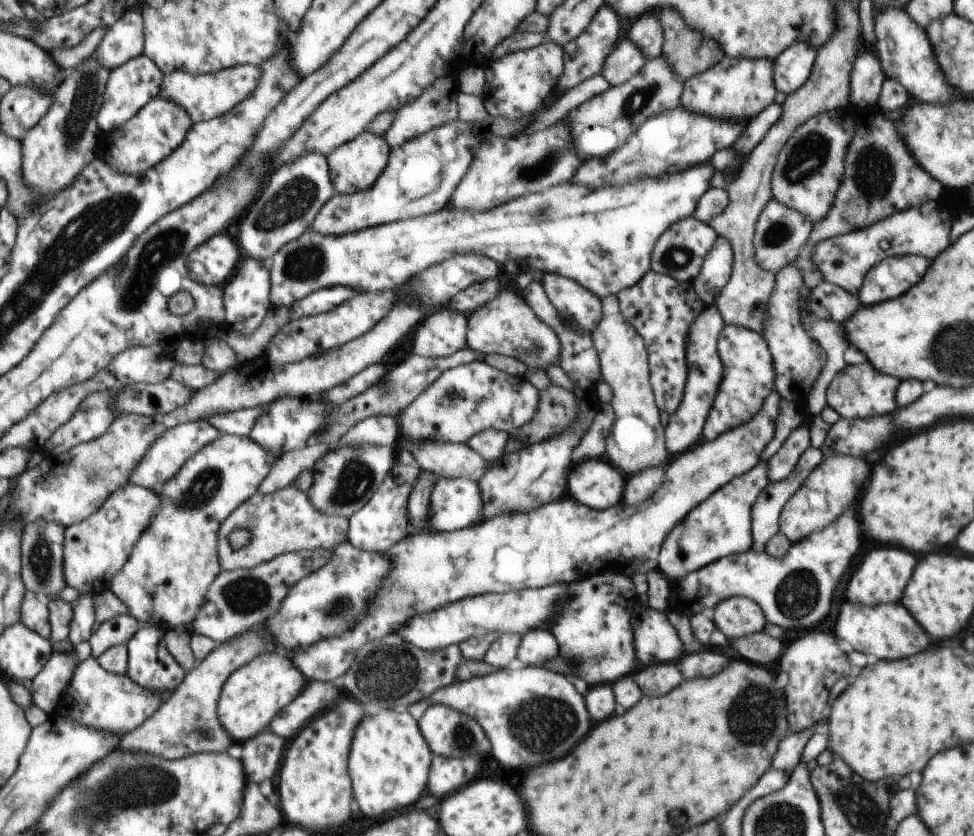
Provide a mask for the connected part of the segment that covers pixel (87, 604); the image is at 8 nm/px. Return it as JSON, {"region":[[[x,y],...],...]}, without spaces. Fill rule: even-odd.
{"region":[[[84,593],[78,597],[78,600],[71,602],[72,604],[72,626],[71,634],[68,638],[74,647],[82,642],[89,642],[90,636],[96,629],[96,617],[94,614],[93,595]]]}

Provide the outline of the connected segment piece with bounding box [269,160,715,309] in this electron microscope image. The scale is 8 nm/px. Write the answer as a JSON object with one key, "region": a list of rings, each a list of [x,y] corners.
{"region":[[[706,161],[696,168],[666,176],[666,178],[638,178],[624,186],[602,186],[589,189],[582,184],[559,184],[542,192],[520,196],[492,208],[488,212],[448,210],[446,207],[420,218],[397,220],[373,226],[342,236],[322,236],[317,232],[304,232],[292,242],[284,244],[270,259],[271,280],[270,302],[272,308],[294,305],[316,290],[332,286],[348,286],[359,293],[386,292],[402,286],[411,276],[420,274],[429,266],[440,264],[452,256],[479,254],[494,259],[500,266],[506,262],[519,263],[524,260],[532,268],[544,273],[556,274],[577,282],[582,288],[600,298],[634,286],[651,270],[652,251],[655,242],[672,224],[692,217],[698,200],[710,189],[710,180],[715,168]]]}

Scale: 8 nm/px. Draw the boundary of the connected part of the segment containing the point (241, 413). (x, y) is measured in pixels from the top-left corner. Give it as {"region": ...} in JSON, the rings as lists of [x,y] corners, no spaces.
{"region":[[[256,407],[252,409],[238,409],[234,412],[224,412],[224,414],[216,414],[216,416],[210,416],[208,424],[216,426],[222,435],[240,435],[249,436],[250,431],[256,424],[256,418],[262,416],[266,412],[265,407]]]}

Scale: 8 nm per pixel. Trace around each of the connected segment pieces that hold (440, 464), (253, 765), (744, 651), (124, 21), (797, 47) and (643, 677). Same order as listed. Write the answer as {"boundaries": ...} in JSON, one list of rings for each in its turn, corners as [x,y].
{"boundaries":[[[[398,439],[396,450],[408,450],[416,464],[421,470],[428,470],[438,477],[446,478],[467,478],[472,482],[479,482],[479,480],[492,468],[492,464],[496,460],[484,460],[476,450],[470,448],[467,443],[445,443],[445,442],[401,442]]],[[[268,730],[241,743],[242,766],[247,781],[261,783],[262,780],[276,779],[276,772],[282,758],[284,738]]],[[[764,631],[731,640],[729,643],[742,658],[764,666],[778,663],[784,651],[781,639],[769,636]]],[[[126,10],[116,21],[96,49],[96,60],[108,68],[115,69],[120,65],[143,54],[145,36],[141,11]]],[[[797,42],[777,56],[772,68],[777,92],[787,95],[796,92],[809,80],[816,57],[817,48],[806,42]]],[[[652,664],[642,668],[634,680],[646,696],[660,696],[676,688],[682,682],[682,674],[676,664]]]]}

